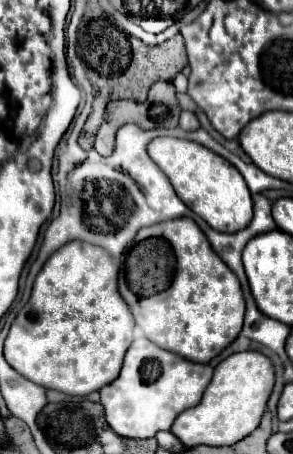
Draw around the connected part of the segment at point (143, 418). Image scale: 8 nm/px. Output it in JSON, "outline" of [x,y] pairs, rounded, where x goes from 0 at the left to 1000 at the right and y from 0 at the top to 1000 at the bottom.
{"outline":[[[491,740],[464,744],[430,775],[410,828],[341,859],[362,930],[423,965],[519,965],[546,947],[580,947],[614,907],[683,885],[724,819],[730,811],[717,802],[648,797],[532,762]]]}

